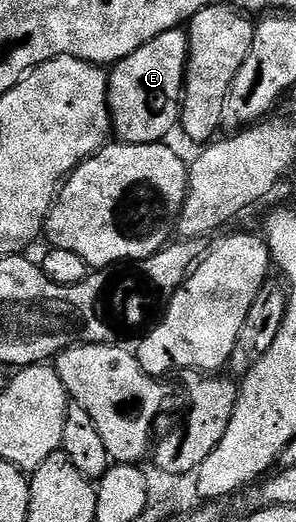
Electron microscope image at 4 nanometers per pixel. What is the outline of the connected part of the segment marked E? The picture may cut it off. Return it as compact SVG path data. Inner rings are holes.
M184 29L168 30L143 44L131 56L108 71L109 120L111 130L126 146L152 146L160 143L181 116L185 85L185 65L189 59L189 35Z

